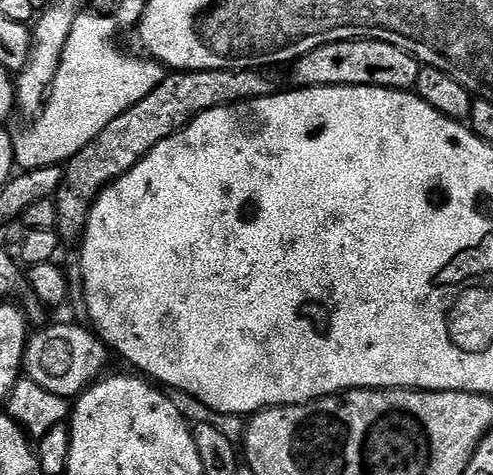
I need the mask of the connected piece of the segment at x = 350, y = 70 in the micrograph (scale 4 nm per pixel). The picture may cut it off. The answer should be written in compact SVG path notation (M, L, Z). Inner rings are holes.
M346 40L326 44L290 65L295 88L332 88L333 86L369 86L370 88L414 89L420 63L405 50L376 40Z

